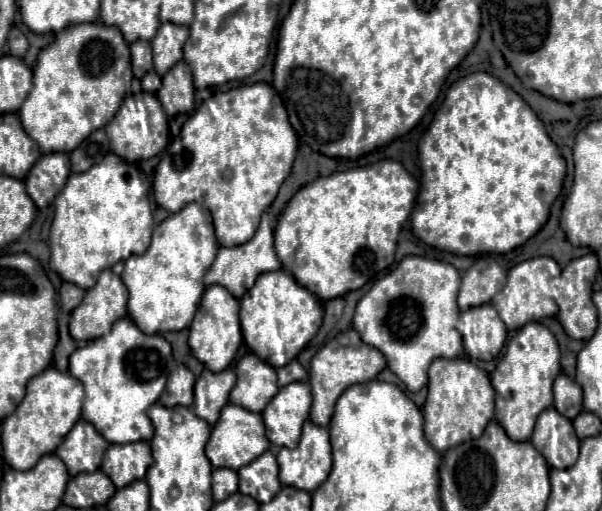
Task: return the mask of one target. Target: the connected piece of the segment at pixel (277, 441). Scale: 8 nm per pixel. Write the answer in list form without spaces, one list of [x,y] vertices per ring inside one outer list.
[[[293,382],[281,388],[263,410],[267,438],[273,446],[293,448],[299,442],[301,426],[309,416],[311,390],[307,382]]]

